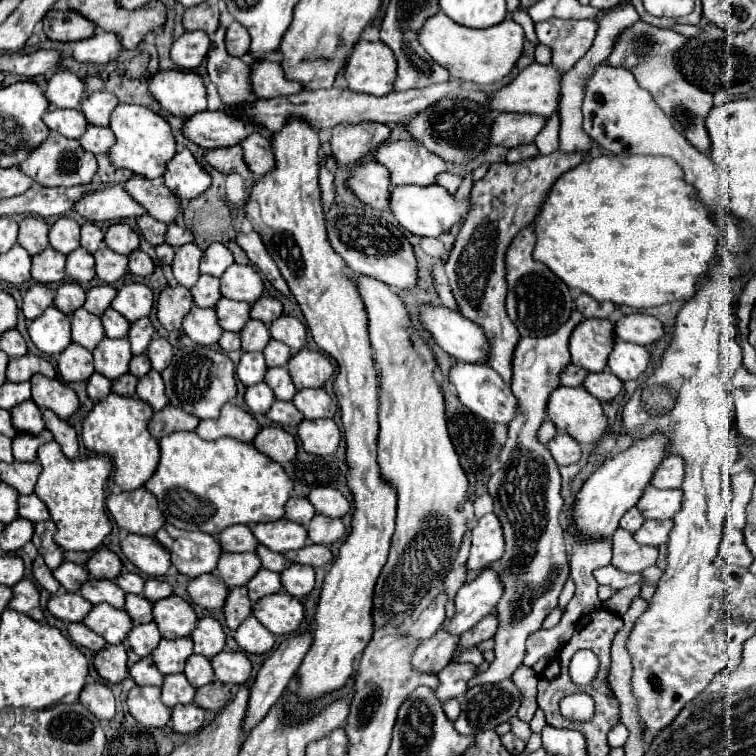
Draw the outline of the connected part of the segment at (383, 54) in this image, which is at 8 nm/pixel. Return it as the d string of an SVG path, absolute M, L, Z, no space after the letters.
M360 40L346 66L348 88L372 96L386 96L394 90L396 58L382 42Z

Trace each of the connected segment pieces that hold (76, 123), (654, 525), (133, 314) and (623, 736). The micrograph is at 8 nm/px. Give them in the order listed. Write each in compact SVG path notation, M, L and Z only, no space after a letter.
M50 108L50 112L46 112L44 120L52 132L58 132L58 134L62 134L66 138L74 138L74 140L80 140L88 128L88 120L84 118L84 114L80 110Z
M646 520L642 524L642 528L634 534L634 538L640 544L650 544L650 546L658 548L658 546L668 542L672 528L674 528L672 520L662 520L662 522L658 522L658 520Z
M124 284L112 300L112 308L120 312L128 322L134 322L150 314L152 302L152 290L146 284Z
M616 724L610 732L608 732L608 746L610 748L622 748L628 740L628 728L624 724Z

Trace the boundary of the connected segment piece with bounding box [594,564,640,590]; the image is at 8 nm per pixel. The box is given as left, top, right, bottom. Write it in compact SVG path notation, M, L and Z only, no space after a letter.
M612 564L610 566L604 566L604 568L598 568L594 570L594 578L598 584L606 584L614 590L620 590L620 588L626 588L626 586L632 586L640 580L640 574L628 574L628 572L622 572L618 568L614 568Z

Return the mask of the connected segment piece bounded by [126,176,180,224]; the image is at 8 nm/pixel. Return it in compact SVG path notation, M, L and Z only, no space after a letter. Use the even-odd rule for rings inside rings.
M132 176L126 182L126 190L156 220L160 220L164 224L176 222L176 218L180 214L180 198L174 192L170 192L166 186L158 186L146 178Z

